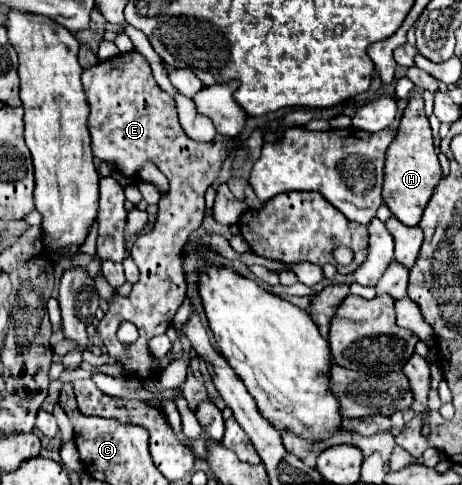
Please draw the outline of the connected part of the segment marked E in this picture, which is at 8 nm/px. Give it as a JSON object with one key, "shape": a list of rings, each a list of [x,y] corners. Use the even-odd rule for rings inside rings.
{"shape":[[[137,51],[83,69],[81,81],[87,93],[87,103],[91,105],[89,129],[93,135],[93,155],[111,163],[123,177],[132,178],[141,171],[141,165],[155,163],[169,179],[169,191],[159,201],[159,221],[155,221],[151,231],[139,235],[131,249],[131,257],[137,263],[141,277],[133,285],[129,297],[113,297],[109,313],[97,325],[97,335],[107,347],[107,353],[117,357],[129,375],[147,379],[155,373],[155,361],[147,349],[147,341],[171,327],[173,315],[185,299],[187,281],[181,257],[183,245],[189,233],[203,223],[203,195],[219,175],[219,169],[229,155],[229,147],[223,143],[197,143],[183,131],[173,97],[155,83],[147,59]],[[121,321],[131,321],[139,329],[139,339],[129,349],[125,349],[115,335]]]}

